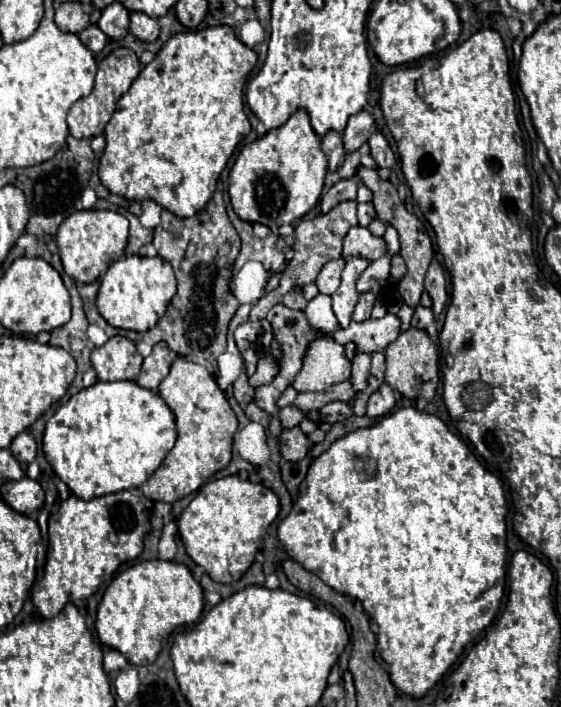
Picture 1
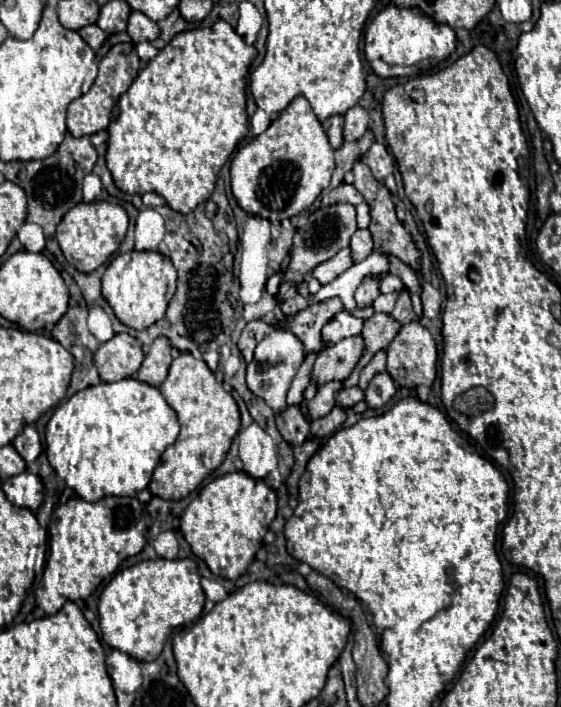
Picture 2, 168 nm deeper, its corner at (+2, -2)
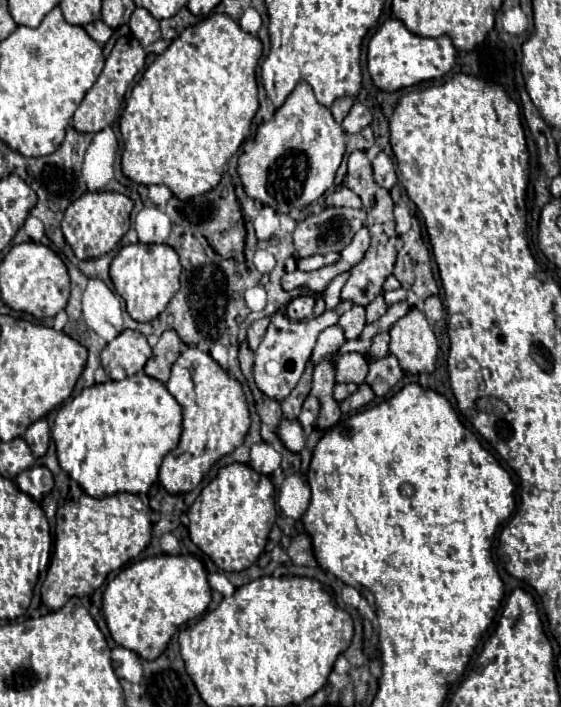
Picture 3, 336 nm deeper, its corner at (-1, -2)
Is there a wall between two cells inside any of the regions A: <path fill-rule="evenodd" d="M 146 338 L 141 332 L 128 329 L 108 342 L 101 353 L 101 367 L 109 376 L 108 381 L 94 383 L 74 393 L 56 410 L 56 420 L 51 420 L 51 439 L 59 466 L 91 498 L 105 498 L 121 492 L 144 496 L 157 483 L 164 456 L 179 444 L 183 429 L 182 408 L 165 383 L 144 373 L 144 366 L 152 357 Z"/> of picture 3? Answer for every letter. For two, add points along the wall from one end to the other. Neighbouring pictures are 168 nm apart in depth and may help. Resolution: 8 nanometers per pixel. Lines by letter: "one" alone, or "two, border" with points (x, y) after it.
A: two, border (142, 371), (137, 371), (118, 380), (109, 379)

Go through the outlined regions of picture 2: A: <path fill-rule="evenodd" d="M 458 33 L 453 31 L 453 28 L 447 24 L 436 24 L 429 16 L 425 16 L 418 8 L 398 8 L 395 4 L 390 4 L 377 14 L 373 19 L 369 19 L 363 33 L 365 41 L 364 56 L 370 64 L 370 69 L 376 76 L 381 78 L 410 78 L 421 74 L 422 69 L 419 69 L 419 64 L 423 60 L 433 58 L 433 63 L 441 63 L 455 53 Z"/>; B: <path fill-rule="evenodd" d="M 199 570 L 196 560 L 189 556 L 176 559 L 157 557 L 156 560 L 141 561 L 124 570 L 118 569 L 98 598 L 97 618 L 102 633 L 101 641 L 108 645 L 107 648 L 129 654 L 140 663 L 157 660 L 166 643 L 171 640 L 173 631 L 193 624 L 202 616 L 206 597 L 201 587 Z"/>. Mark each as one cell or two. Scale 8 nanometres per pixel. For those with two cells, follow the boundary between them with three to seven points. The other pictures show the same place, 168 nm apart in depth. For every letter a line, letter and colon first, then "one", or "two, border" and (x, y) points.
A: one
B: one

